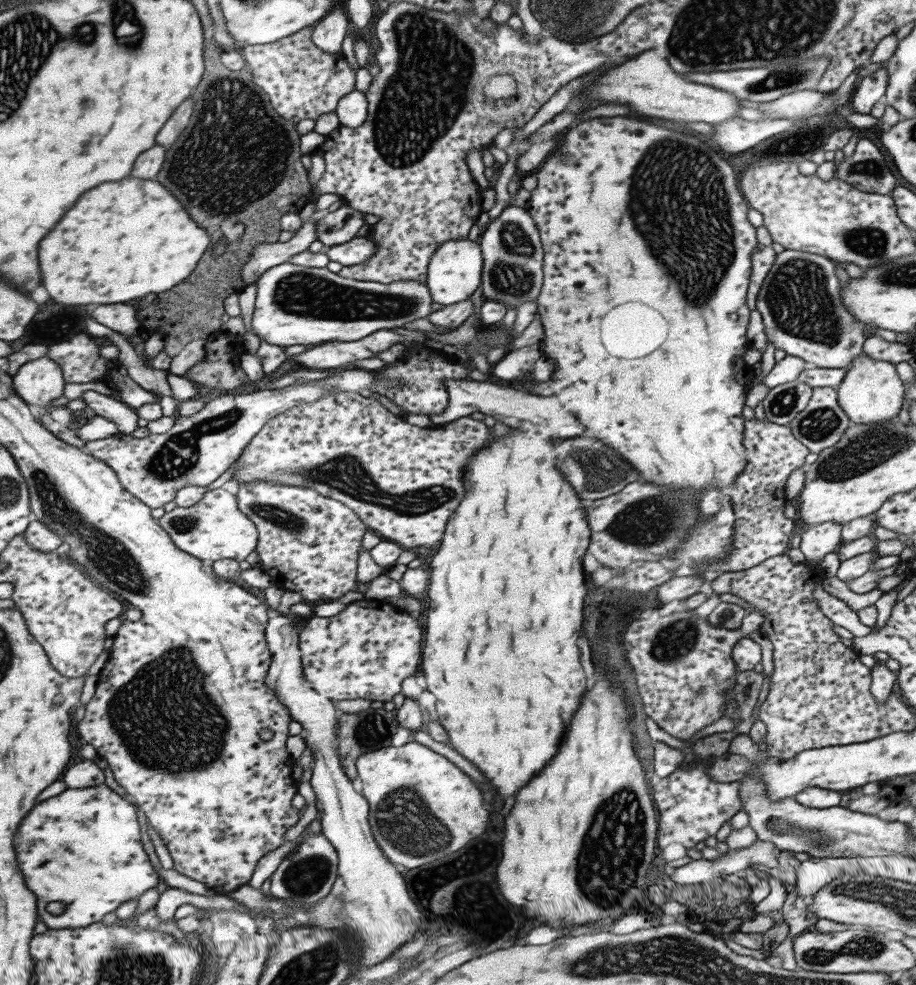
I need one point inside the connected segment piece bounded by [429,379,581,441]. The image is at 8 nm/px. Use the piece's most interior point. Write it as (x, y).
(521, 410)

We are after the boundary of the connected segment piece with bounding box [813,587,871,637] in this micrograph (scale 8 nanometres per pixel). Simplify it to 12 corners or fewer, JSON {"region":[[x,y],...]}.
{"region":[[821,587],[813,598],[823,616],[862,637],[871,627],[861,624],[855,611]]}

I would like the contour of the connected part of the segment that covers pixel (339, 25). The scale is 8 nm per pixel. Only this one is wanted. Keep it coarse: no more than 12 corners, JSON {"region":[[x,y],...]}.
{"region":[[331,8],[312,25],[311,42],[325,54],[340,53],[348,17]]}

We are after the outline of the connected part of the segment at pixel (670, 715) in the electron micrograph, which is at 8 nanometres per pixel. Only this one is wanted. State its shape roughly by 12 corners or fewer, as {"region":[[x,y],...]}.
{"region":[[693,610],[631,622],[623,648],[646,716],[682,741],[719,720],[731,650],[758,631]]}

